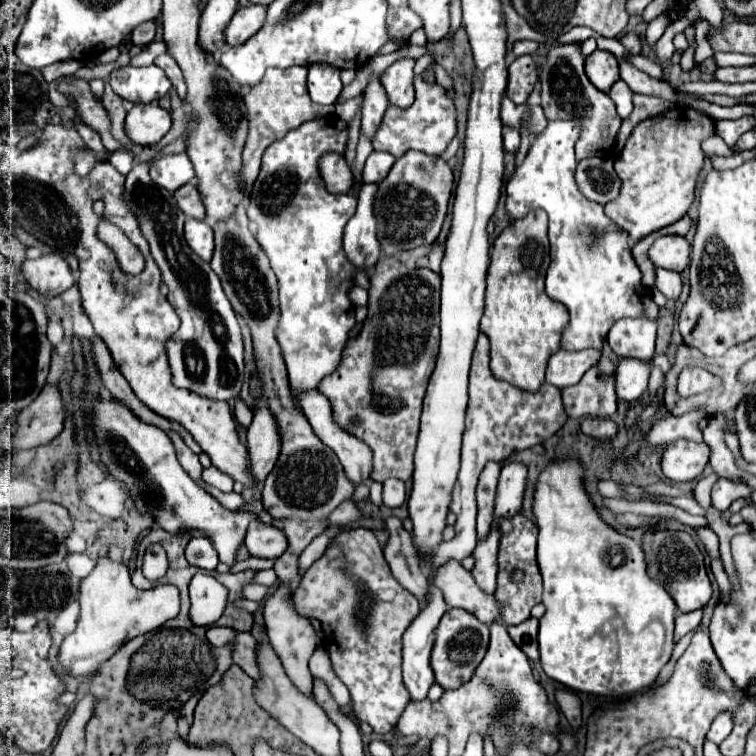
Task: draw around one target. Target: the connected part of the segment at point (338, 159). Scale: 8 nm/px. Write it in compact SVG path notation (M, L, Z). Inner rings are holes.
M337 152L323 154L319 158L319 172L321 172L323 182L325 182L329 192L341 194L341 192L351 190L353 174L351 174L351 168L341 154L337 154Z

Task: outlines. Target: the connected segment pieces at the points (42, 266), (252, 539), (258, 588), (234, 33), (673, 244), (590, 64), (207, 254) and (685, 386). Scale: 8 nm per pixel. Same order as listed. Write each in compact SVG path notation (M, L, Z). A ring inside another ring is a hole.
M53 252L37 260L25 260L23 276L29 286L39 290L43 296L59 296L77 282L67 260Z
M257 520L249 524L249 530L245 534L245 546L251 556L275 560L287 550L287 538L277 526Z
M251 584L251 586L247 586L247 588L243 590L243 594L245 594L249 600L257 600L257 602L261 602L263 598L267 598L267 594L269 594L269 586L263 586L263 584Z
M249 4L245 8L239 8L233 14L229 26L225 28L225 42L229 46L241 46L263 26L263 20L265 20L265 6Z
M661 236L649 248L649 260L655 266L675 272L683 272L689 264L689 254L691 246L683 236Z
M595 50L585 58L585 72L591 84L601 92L607 92L619 80L617 58L605 50Z
M185 220L185 240L195 254L203 260L211 260L213 256L213 230L205 220Z
M685 368L681 372L681 376L679 376L677 392L679 392L679 396L687 398L687 396L693 396L693 394L705 392L709 388L715 388L715 386L719 386L719 378L715 378L707 370L701 370L701 368Z

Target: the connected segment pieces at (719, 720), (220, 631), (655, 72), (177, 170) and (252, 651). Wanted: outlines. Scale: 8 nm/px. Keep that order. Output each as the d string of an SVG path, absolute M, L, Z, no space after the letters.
M721 712L721 714L713 720L707 738L713 740L715 744L721 744L721 742L731 734L731 730L733 730L733 718L731 718L731 714L729 714L729 712Z
M211 626L211 628L207 630L207 640L209 640L213 646L223 646L223 644L227 644L227 628Z
M639 54L631 57L631 63L638 69L646 72L651 77L662 79L663 71L656 61L651 61Z
M167 154L153 160L149 174L155 184L165 186L169 192L177 190L195 176L187 154Z
M245 632L237 634L233 662L239 668L243 668L243 672L251 676L255 682L257 678L261 678L261 670L257 670L257 640L253 638L253 634L245 634Z

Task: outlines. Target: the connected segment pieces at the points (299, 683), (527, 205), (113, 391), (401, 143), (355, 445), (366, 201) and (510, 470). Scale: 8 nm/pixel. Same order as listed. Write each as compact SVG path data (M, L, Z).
M281 584L275 594L271 598L265 600L265 606L263 606L263 616L265 616L265 628L267 628L267 636L269 636L269 642L273 646L273 650L277 652L277 656L281 658L281 664L287 672L287 676L291 678L291 682L303 692L303 694L309 694L311 688L313 688L313 676L307 668L309 664L309 658L311 654L315 652L315 644L317 644L317 634L315 634L315 628L313 624L309 622L309 618L303 618L295 612L295 608L285 602L285 596L289 596L291 592L287 590L285 584Z
M549 120L541 134L533 136L523 164L507 182L505 210L511 220L529 212L545 210L549 216L551 264L545 278L547 296L567 306L571 320L561 338L563 350L601 348L603 340L619 318L647 316L657 320L657 304L641 286L641 272L631 258L629 238L603 212L603 206L587 200L575 182L575 142L581 122Z
M95 338L95 340L93 340L93 354L95 354L95 360L97 360L99 370L101 370L103 386L109 390L109 394L111 394L111 398L113 398L115 402L125 404L139 420L143 420L143 422L147 422L147 424L153 424L153 426L161 428L163 432L173 430L173 432L181 434L181 438L185 440L185 444L187 444L195 454L201 454L201 448L197 446L197 442L189 436L189 432L187 432L183 426L179 426L177 422L167 420L167 418L155 414L155 412L149 410L143 402L139 402L139 398L137 398L137 396L133 394L133 390L129 388L127 380L125 380L125 378L121 376L121 372L117 370L115 362L113 362L113 358L111 358L111 354L109 354L109 350L107 350L107 346L105 346L105 342L103 342L101 338Z
M415 76L415 102L413 102L413 106L407 110L401 110L395 106L387 108L385 118L373 138L373 148L389 152L395 158L401 158L401 154L405 154L407 150L419 150L425 154L441 156L455 134L457 134L455 106L445 96L445 90L439 84L427 84L423 78Z
M317 388L315 390L307 390L307 392L299 392L297 398L299 398L299 406L301 406L303 414L307 416L313 432L317 434L317 438L325 446L329 446L337 454L337 458L343 464L345 474L349 476L349 480L359 484L363 478L369 478L369 472L371 472L371 450L369 450L369 446L365 446L365 442L361 442L359 438L353 438L349 432L341 430L341 426L337 426L337 422L333 422L331 402Z
M364 183L359 190L359 206L355 216L347 222L345 234L343 234L343 248L347 258L357 268L373 268L377 258L381 256L381 246L375 232L375 198L377 198L377 184Z
M505 462L495 500L495 518L511 516L521 510L527 486L527 466L523 462Z

